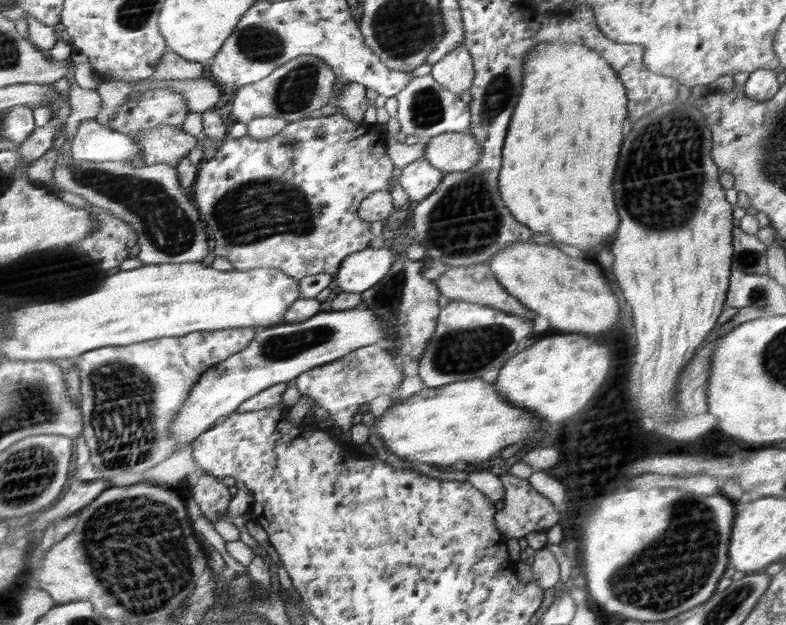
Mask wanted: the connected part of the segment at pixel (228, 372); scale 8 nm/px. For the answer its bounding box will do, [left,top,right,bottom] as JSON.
[172,308,384,452]

